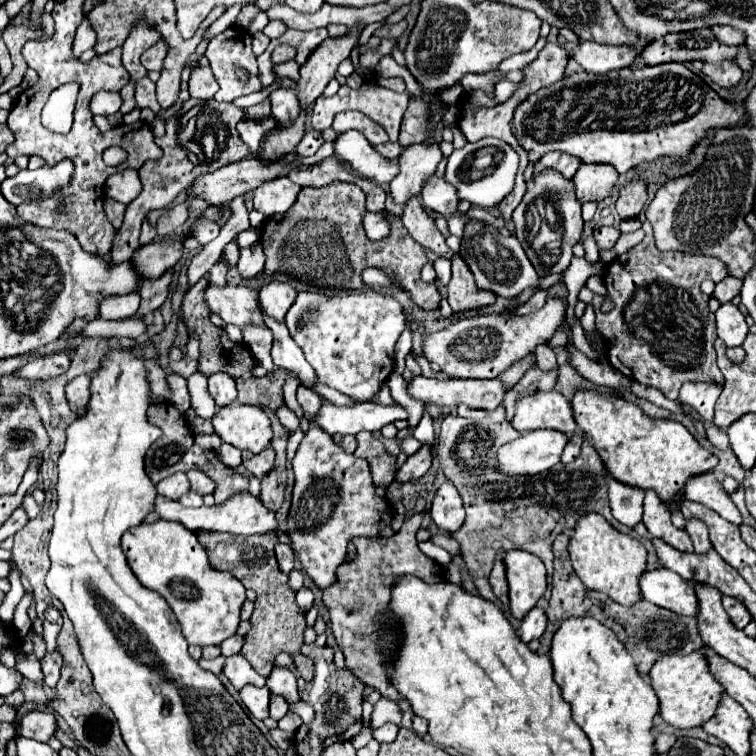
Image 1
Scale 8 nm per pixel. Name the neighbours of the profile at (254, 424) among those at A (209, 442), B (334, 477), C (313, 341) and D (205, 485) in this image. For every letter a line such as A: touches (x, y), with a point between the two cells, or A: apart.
A: touches (219, 436)
B: apart
C: apart
D: apart

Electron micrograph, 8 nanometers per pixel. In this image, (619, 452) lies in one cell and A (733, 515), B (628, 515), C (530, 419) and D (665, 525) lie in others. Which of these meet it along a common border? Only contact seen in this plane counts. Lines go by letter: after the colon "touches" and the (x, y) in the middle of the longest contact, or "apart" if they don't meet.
A: touches (694, 475)
B: touches (624, 482)
C: touches (572, 415)
D: touches (658, 495)

